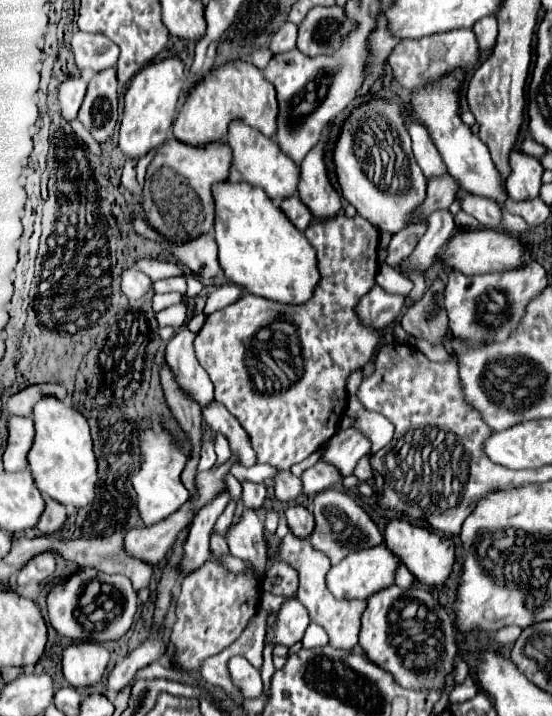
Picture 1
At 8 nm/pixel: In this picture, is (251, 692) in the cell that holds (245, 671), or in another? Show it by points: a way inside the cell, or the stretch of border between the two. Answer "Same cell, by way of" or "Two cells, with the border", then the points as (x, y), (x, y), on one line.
Same cell, by way of (254, 673)

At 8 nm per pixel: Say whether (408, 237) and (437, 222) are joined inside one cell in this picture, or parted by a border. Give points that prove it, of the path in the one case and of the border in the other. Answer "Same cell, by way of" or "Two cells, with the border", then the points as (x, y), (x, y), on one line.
Two cells, with the border (399, 270), (400, 261), (403, 261), (412, 254), (418, 241), (426, 233), (426, 224)

